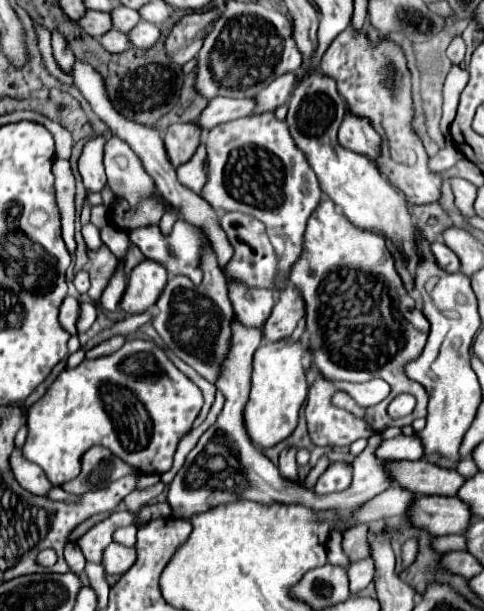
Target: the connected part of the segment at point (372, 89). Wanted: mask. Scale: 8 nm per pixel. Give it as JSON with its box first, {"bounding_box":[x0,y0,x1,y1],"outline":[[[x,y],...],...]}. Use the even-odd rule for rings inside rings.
{"bounding_box":[321,25,459,205],"outline":[[[349,25],[343,33],[335,37],[331,47],[325,51],[321,59],[321,71],[335,77],[339,93],[345,97],[347,107],[359,115],[369,117],[375,125],[381,125],[385,131],[385,139],[391,149],[391,163],[385,169],[389,181],[405,193],[407,201],[413,205],[433,203],[441,197],[441,185],[445,179],[459,175],[457,171],[435,173],[429,169],[429,155],[423,147],[419,133],[413,129],[413,91],[411,91],[411,73],[407,67],[407,59],[403,49],[385,37],[377,37],[371,41],[365,29],[353,29]]]}

